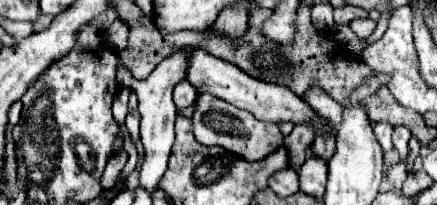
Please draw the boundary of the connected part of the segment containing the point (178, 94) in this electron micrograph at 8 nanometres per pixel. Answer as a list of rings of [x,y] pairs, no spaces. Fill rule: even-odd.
[[[181,80],[173,90],[173,100],[175,100],[177,110],[191,106],[195,102],[195,98],[197,98],[197,90],[187,80]]]

